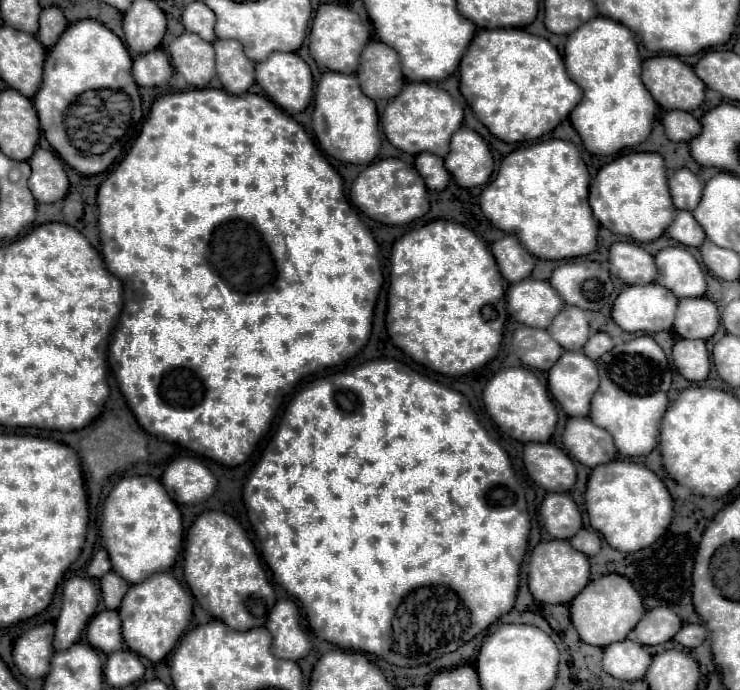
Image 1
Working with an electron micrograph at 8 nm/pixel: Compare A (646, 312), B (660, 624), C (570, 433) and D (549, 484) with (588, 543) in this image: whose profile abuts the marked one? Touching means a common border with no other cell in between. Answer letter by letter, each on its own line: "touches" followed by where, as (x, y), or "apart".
A: apart
B: apart
C: apart
D: apart

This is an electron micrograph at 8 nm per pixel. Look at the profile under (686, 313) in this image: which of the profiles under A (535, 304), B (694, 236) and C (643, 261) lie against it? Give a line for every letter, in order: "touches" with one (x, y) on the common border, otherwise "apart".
A: apart
B: apart
C: apart

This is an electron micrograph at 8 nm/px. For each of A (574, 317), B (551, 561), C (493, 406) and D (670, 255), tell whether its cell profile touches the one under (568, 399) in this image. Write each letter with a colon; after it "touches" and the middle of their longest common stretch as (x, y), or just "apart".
A: touches (574, 350)
B: apart
C: touches (552, 397)
D: apart

